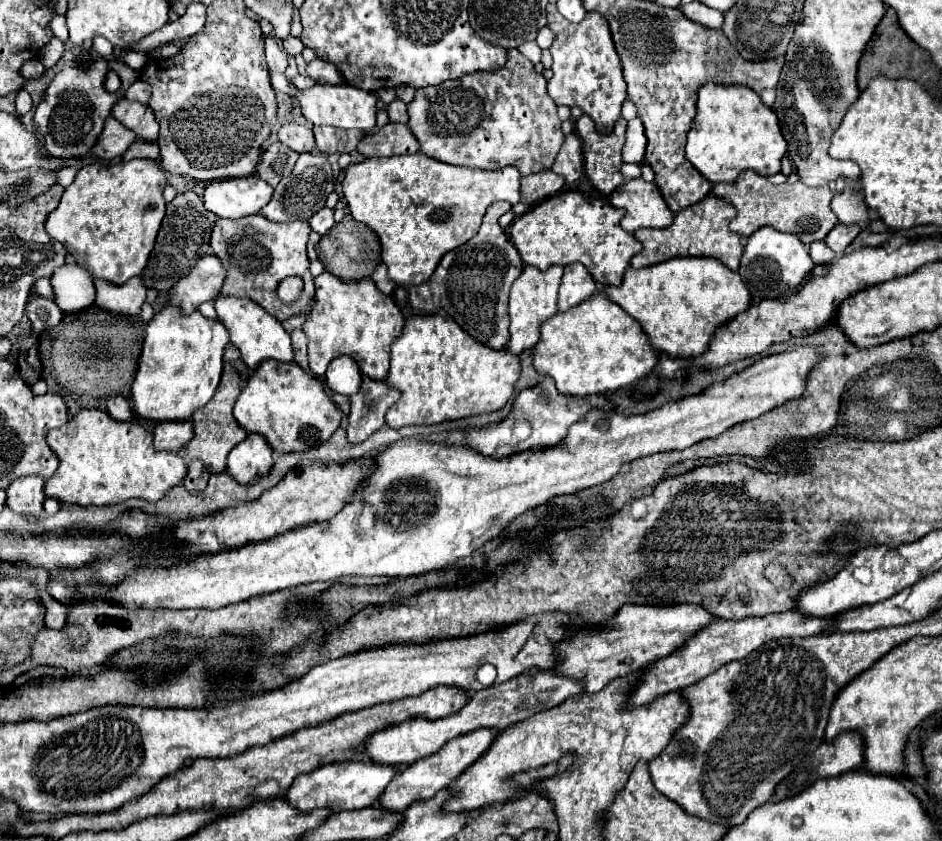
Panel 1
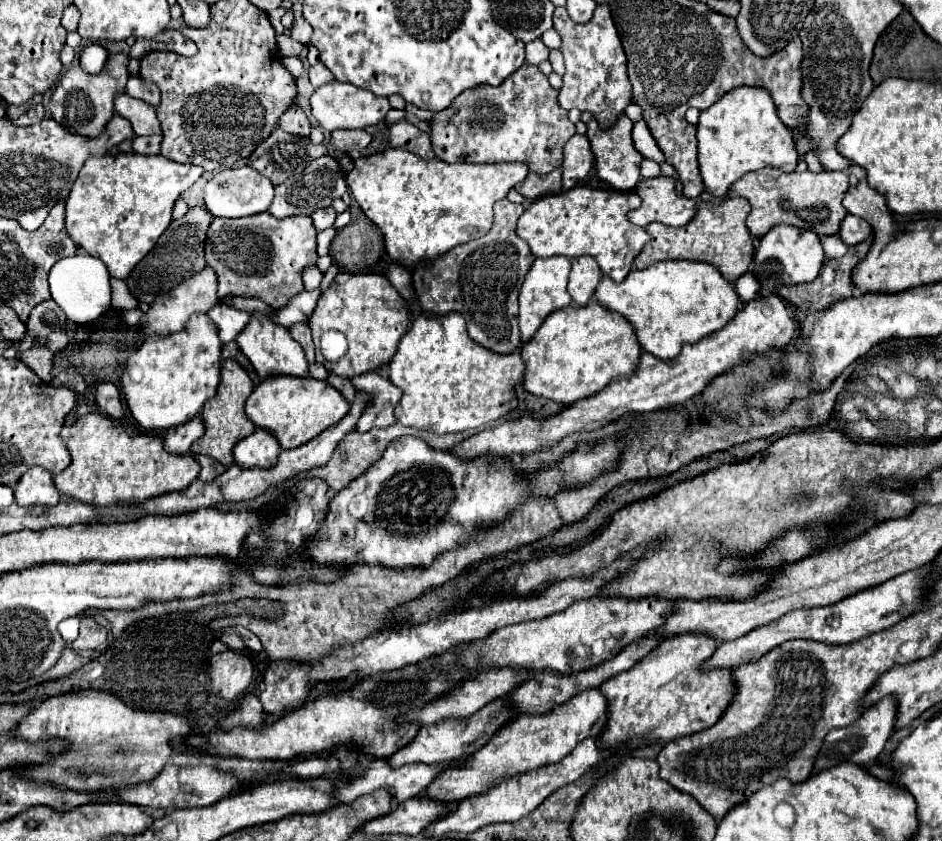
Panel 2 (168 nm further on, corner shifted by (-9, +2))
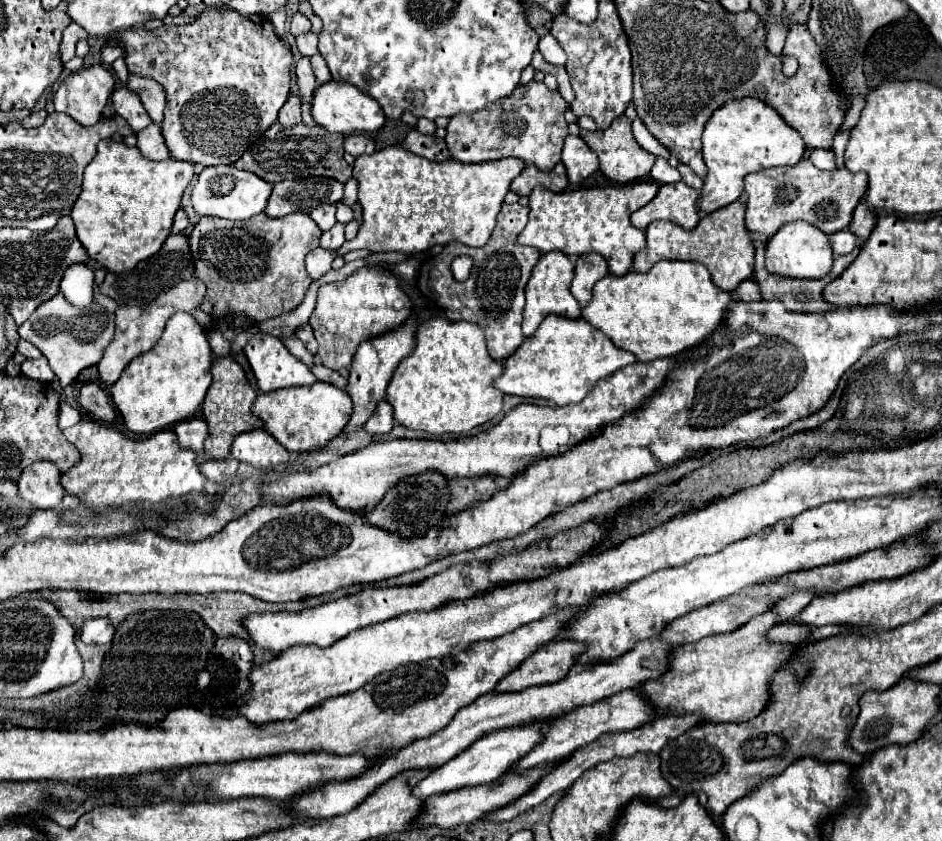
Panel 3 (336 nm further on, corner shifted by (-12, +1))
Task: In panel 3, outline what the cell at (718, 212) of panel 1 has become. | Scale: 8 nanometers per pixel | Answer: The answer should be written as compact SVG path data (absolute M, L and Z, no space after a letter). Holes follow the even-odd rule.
M737 200L729 206L723 206L703 216L699 226L689 232L675 226L673 222L653 222L645 230L647 246L633 256L633 270L647 272L659 260L693 260L693 262L701 262L709 270L711 280L719 290L733 292L743 280L753 276L755 248L749 230L745 228L743 216L745 216L745 204Z

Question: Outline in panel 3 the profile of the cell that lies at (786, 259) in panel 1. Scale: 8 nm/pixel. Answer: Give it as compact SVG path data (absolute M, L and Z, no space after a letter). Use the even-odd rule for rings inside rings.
M791 222L779 228L779 232L767 242L765 264L771 274L789 278L823 278L833 266L833 250L829 236L807 222Z

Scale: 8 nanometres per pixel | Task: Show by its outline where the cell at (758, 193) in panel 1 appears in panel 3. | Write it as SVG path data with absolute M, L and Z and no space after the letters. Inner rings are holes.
M803 158L795 166L785 168L767 168L745 178L745 194L747 194L747 210L745 210L745 226L749 232L773 236L783 224L805 220L825 234L839 232L849 226L853 218L853 210L867 190L867 174L865 172L849 172L847 168L839 170L819 170L807 158Z

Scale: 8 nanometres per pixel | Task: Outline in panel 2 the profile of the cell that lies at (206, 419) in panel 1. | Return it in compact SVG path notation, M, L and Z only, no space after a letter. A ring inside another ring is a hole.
M234 359L222 361L222 373L220 375L222 375L222 379L220 379L216 397L212 401L206 401L206 405L202 409L202 421L206 425L206 433L192 445L190 453L192 455L200 455L200 453L208 455L208 457L216 459L218 463L222 463L224 467L230 467L234 463L234 459L232 459L234 445L240 439L244 439L256 431L254 423L244 413L244 401L252 393L254 385L252 385L252 379L248 377L248 373Z

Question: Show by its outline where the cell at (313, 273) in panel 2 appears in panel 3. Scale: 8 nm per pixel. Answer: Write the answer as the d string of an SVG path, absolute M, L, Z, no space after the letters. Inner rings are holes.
M387 146L369 156L357 156L353 178L359 184L359 202L363 206L361 230L355 238L346 240L337 254L329 254L321 246L309 252L305 258L307 272L313 280L319 280L331 270L335 256L364 248L403 254L423 252L435 244L449 242L479 248L489 240L509 184L523 168L525 162L519 158L499 158L481 164L463 164L453 158L433 162L415 156L403 146Z

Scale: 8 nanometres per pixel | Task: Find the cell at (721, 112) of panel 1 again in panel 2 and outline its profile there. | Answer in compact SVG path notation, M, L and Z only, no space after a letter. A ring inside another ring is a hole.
M744 85L722 95L712 107L700 113L696 139L700 175L714 197L726 195L730 185L748 171L770 165L792 173L798 163L792 131L780 121L770 93L762 87Z

